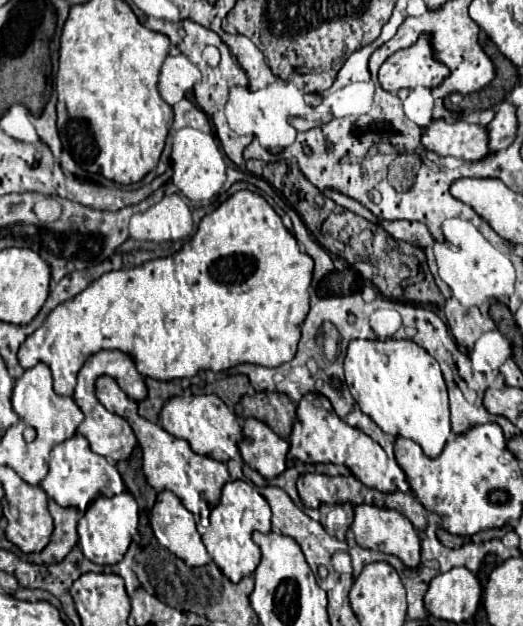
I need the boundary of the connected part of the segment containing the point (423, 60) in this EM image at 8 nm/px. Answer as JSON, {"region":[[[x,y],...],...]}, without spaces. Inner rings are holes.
{"region":[[[421,34],[413,46],[389,56],[379,70],[379,82],[389,92],[417,86],[437,88],[447,76],[449,68],[433,58],[429,34]]]}

